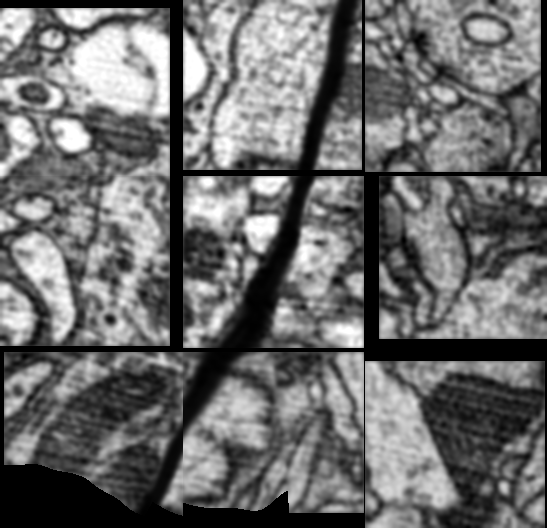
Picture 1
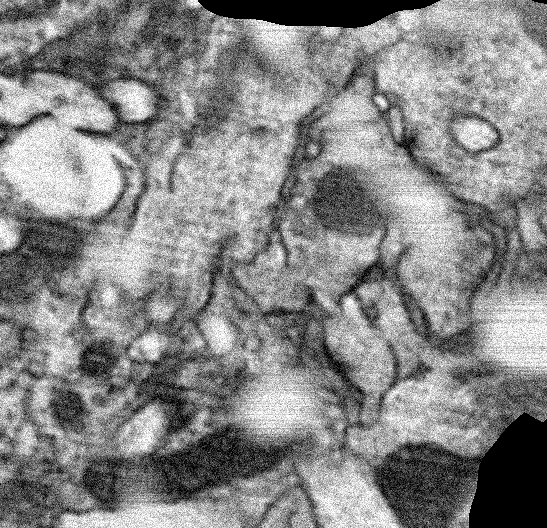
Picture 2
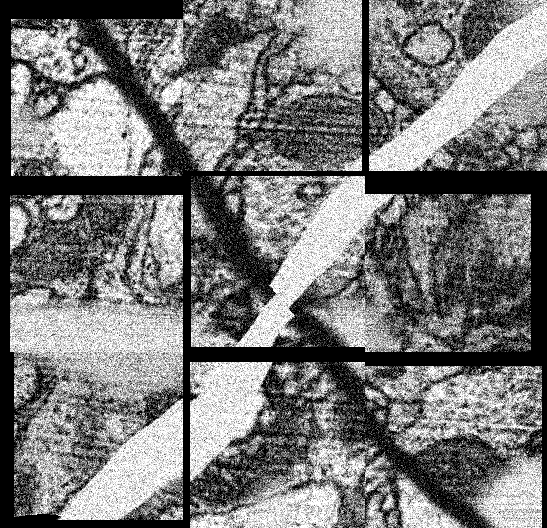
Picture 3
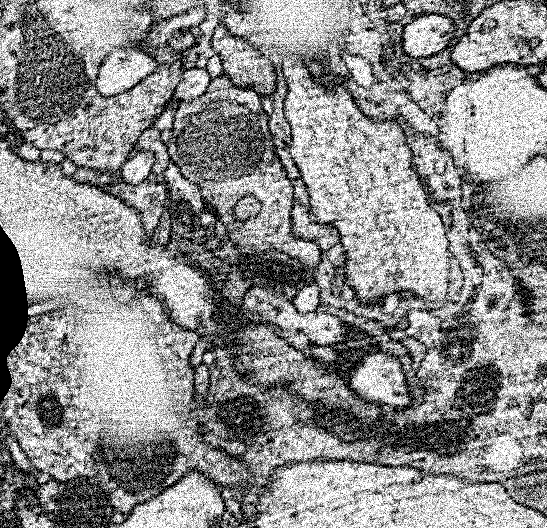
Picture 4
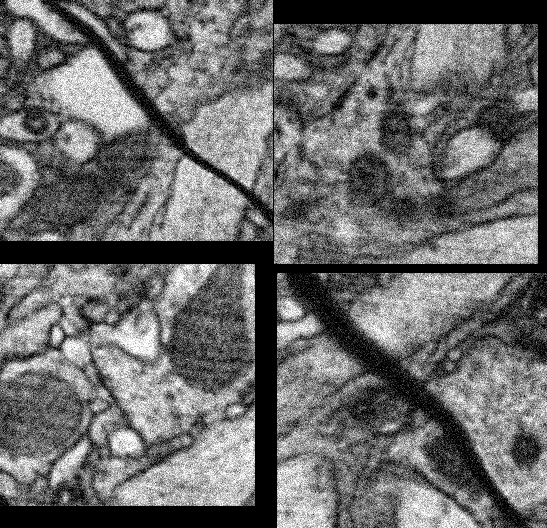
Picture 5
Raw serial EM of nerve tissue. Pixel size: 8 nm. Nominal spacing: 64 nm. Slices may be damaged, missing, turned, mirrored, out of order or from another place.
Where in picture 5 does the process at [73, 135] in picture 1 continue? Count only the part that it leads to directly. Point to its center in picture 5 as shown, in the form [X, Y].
[79, 143]

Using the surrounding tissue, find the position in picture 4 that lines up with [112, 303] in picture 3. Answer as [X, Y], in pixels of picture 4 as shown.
[499, 297]

